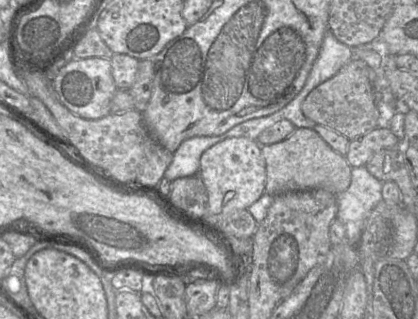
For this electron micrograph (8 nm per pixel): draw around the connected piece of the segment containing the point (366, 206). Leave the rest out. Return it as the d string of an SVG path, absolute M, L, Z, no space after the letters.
M366 166L353 167L349 188L336 195L336 218L344 224L348 244L354 248L358 248L365 220L383 200L382 187L383 182L371 175Z

